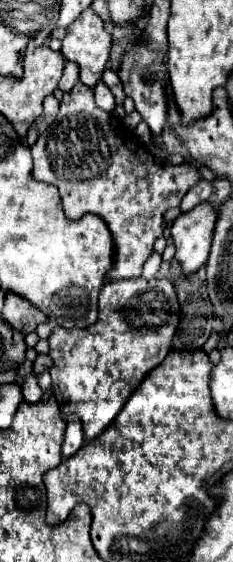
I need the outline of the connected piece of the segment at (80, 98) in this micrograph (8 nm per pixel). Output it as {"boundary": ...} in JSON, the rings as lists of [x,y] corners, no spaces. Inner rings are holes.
{"boundary":[[[80,81],[72,87],[72,91],[64,93],[60,101],[60,113],[54,125],[50,125],[40,135],[40,139],[30,147],[30,151],[34,157],[32,175],[38,181],[46,181],[58,187],[64,203],[64,213],[68,219],[80,219],[84,213],[96,213],[108,223],[116,245],[116,261],[106,279],[140,277],[142,267],[150,257],[156,239],[162,235],[162,219],[164,213],[172,207],[172,195],[176,197],[178,207],[184,193],[200,179],[198,169],[194,165],[184,163],[164,167],[162,163],[158,163],[136,135],[128,135],[128,131],[120,127],[118,119],[112,119],[108,111],[100,109],[94,103],[94,91]]]}

